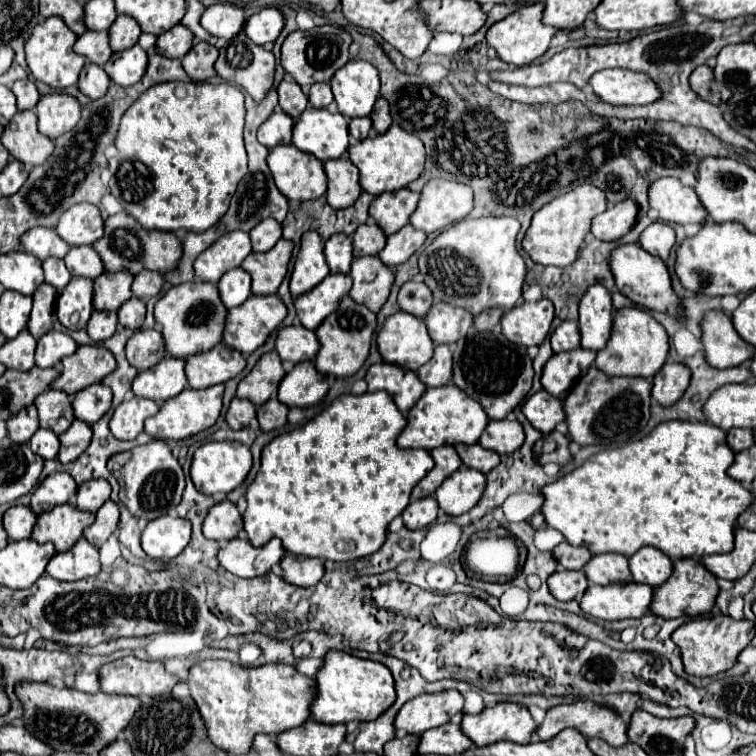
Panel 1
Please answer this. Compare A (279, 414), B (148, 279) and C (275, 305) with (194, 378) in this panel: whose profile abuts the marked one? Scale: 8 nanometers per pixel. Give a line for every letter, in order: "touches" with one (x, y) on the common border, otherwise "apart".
A: apart
B: apart
C: touches (233, 348)

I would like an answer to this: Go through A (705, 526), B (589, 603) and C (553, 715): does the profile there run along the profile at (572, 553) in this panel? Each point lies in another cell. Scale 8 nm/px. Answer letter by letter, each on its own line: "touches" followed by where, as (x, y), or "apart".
A: touches (579, 545)
B: apart
C: apart

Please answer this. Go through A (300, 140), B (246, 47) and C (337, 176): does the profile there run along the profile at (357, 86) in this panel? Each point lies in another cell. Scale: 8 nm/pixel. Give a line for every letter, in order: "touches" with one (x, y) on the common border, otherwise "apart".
A: touches (341, 113)
B: apart
C: apart

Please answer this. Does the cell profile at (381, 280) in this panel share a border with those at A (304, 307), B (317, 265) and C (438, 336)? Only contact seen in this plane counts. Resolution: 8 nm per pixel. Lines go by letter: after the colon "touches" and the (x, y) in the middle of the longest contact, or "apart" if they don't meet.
A: touches (352, 283)
B: apart
C: apart

